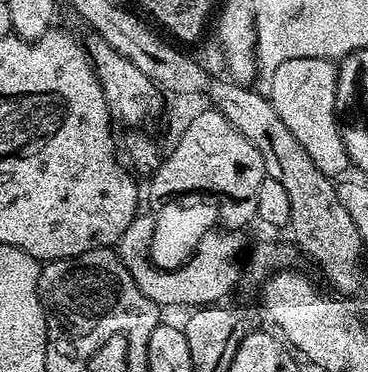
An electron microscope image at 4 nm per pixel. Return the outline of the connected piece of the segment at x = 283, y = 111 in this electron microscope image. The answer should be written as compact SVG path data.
M298 58L285 60L269 76L269 99L277 114L296 137L317 169L335 180L349 170L351 157L343 143L343 132L335 108L335 85L339 75L336 63L330 58Z

